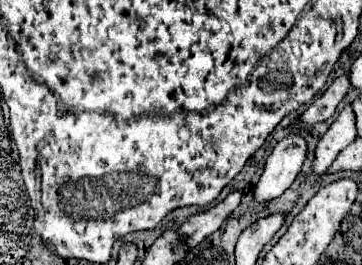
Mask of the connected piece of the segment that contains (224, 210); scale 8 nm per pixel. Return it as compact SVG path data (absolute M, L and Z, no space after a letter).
M232 191L224 201L220 201L216 207L212 209L206 209L206 211L200 211L192 217L188 217L182 227L178 229L182 237L188 239L188 245L190 249L196 247L202 239L206 239L206 235L214 233L220 229L220 225L228 219L228 215L240 205L240 199L242 199L242 191Z

